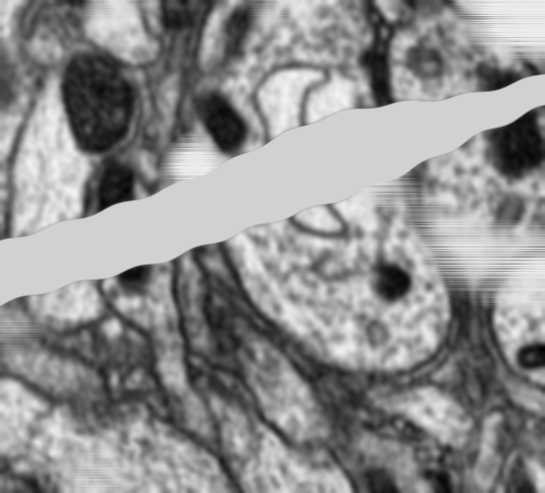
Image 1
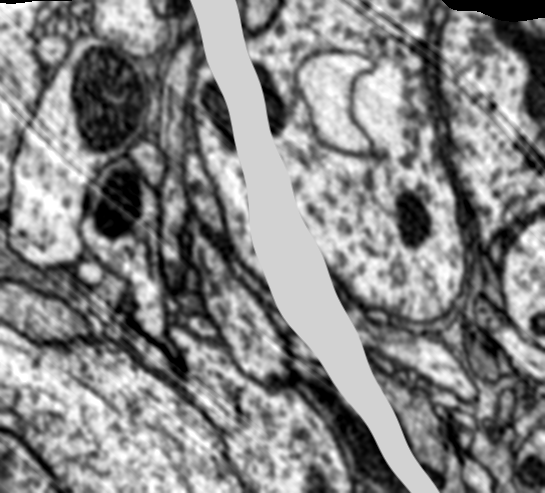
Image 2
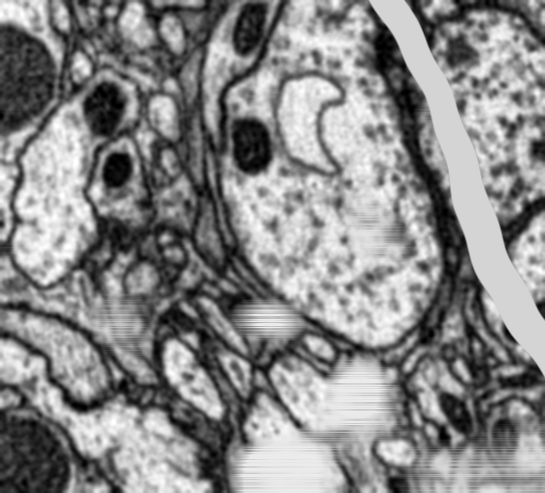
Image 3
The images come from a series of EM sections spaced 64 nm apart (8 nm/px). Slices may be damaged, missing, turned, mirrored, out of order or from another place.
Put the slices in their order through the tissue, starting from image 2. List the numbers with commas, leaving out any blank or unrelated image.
2, 1, 3

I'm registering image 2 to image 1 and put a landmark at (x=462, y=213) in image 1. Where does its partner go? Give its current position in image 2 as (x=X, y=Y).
(x=487, y=156)

